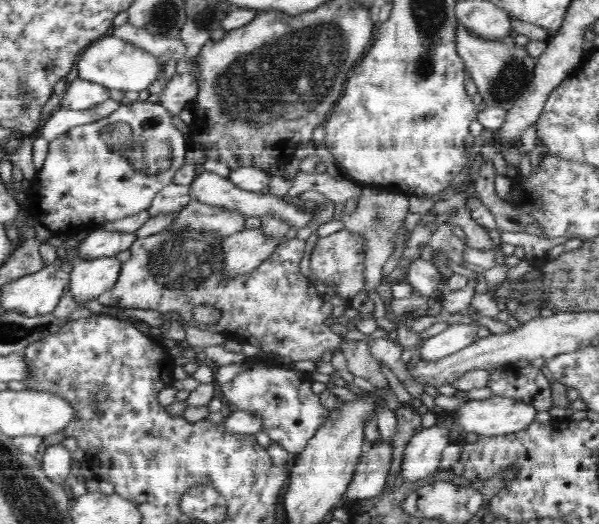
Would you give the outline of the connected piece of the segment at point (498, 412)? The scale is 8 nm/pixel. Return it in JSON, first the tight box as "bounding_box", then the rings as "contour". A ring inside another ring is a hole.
{"bounding_box":[453,394,538,435],"contour":[[[492,394],[488,399],[470,400],[453,411],[465,433],[505,435],[524,431],[536,421],[538,407],[507,396]]]}

